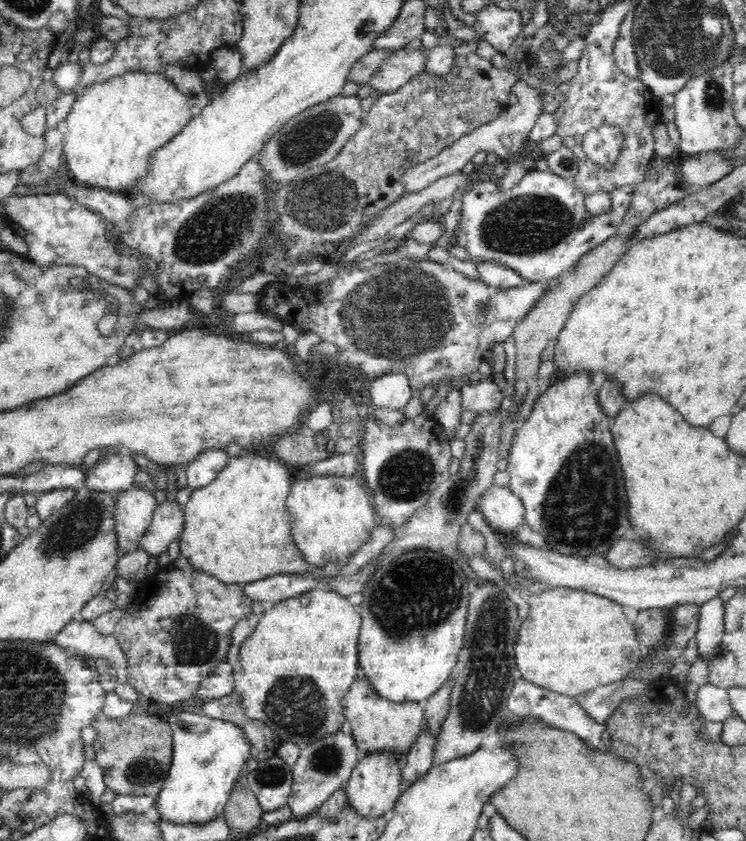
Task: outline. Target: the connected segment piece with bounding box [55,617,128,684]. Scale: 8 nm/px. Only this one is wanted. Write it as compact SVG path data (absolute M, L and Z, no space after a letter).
M76 618L58 634L55 643L60 648L74 650L74 654L88 658L106 658L109 666L117 675L118 683L126 683L128 678L127 656L113 635L102 635L92 622Z

